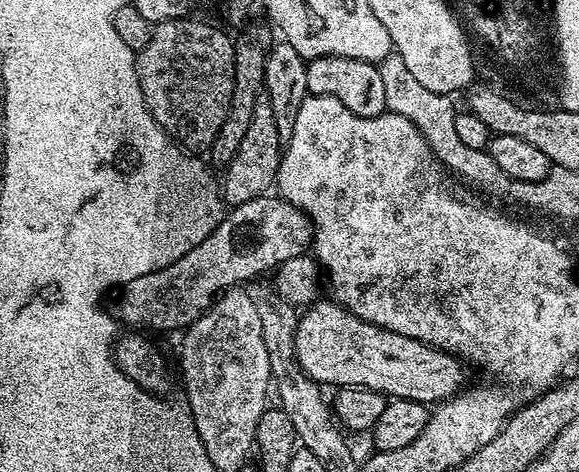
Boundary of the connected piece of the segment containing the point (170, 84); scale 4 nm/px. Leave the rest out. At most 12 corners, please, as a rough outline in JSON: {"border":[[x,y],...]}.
{"border":[[193,17],[135,54],[151,116],[204,151],[235,84],[234,39]]}

